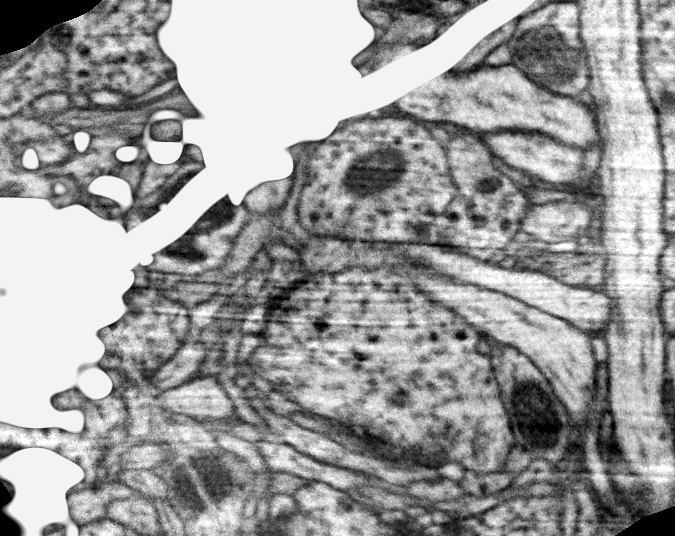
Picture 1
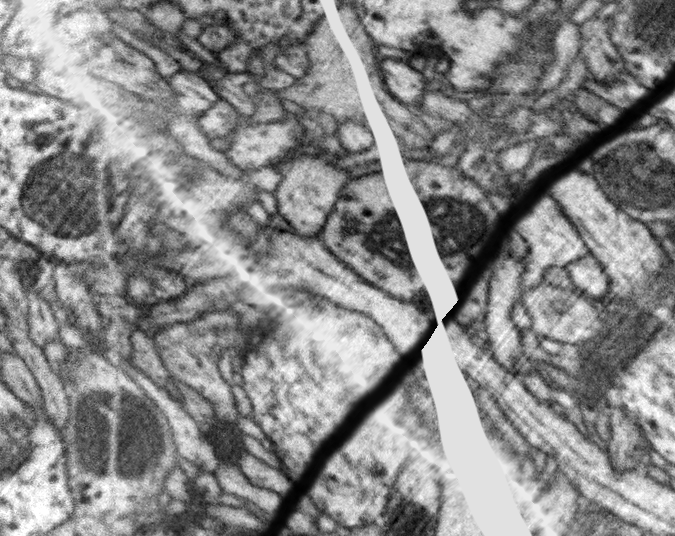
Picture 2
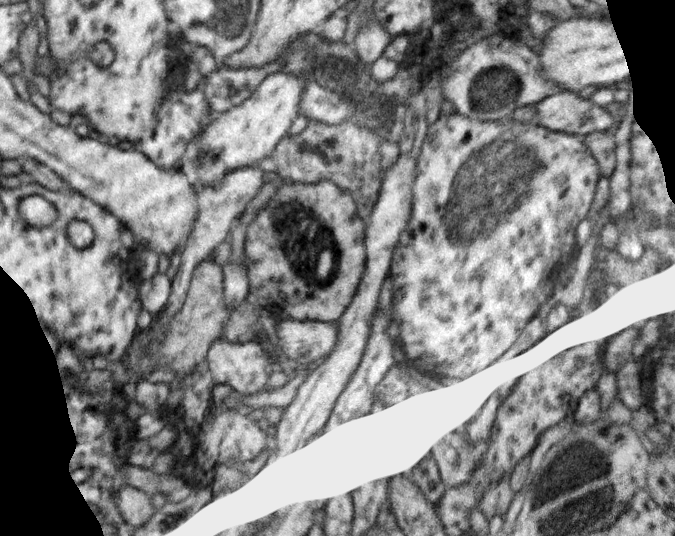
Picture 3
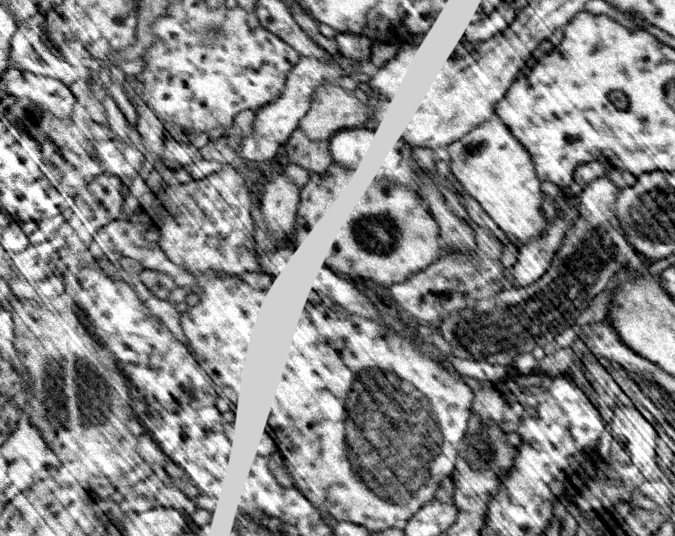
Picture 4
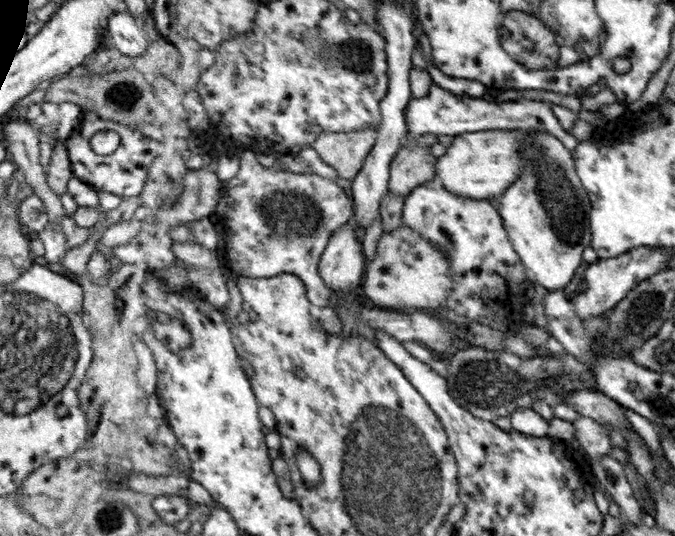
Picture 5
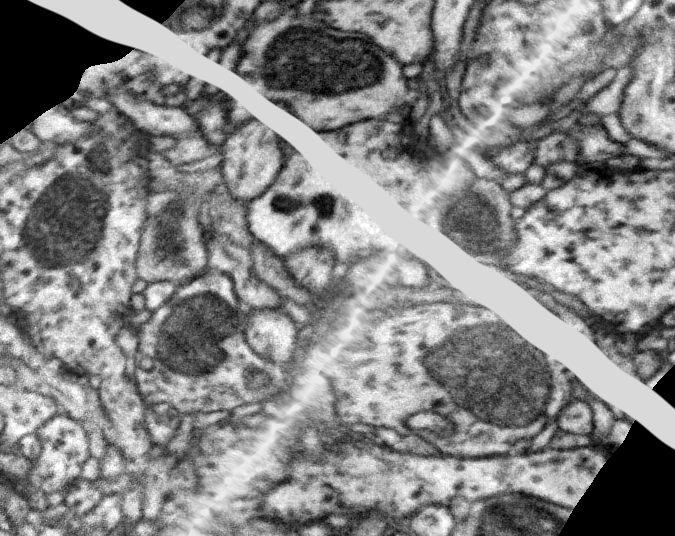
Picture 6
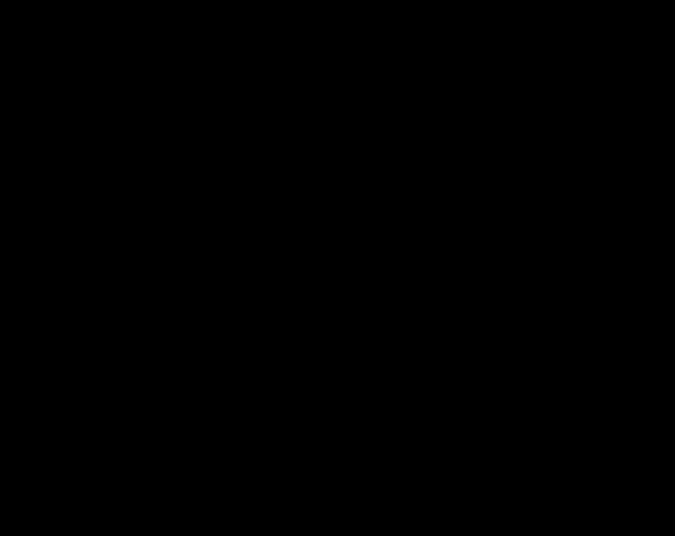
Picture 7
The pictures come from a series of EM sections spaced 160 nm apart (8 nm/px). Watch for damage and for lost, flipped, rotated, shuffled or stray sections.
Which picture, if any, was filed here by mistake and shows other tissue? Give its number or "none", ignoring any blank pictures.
none

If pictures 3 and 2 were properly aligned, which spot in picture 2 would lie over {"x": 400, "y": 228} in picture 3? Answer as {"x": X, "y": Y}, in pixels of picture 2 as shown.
{"x": 397, "y": 338}

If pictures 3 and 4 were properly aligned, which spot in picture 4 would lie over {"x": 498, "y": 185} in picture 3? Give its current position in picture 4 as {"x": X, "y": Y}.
{"x": 387, "y": 429}

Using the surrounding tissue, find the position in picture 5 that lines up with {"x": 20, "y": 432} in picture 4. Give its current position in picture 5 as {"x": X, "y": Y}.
{"x": 53, "y": 401}

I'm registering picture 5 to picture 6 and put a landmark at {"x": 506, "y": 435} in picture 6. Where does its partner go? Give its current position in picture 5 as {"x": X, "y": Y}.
{"x": 339, "y": 534}

